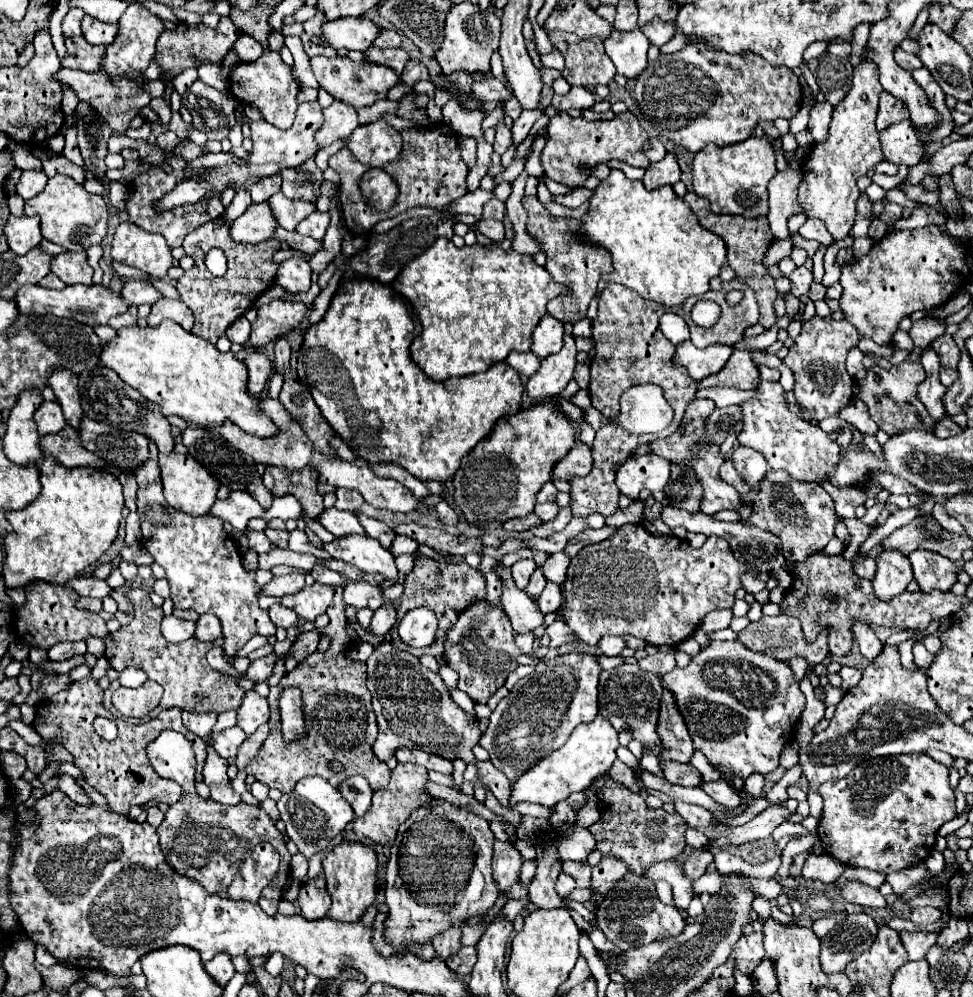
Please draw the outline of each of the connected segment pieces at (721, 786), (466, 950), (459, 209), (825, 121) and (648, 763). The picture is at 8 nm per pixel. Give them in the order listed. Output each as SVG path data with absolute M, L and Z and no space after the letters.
M716 780L716 782L704 782L702 790L718 804L726 806L726 808L738 808L738 796L732 792L732 788L728 788L728 784L724 784L724 780Z
M464 946L460 948L456 954L452 954L450 958L446 958L446 966L460 976L466 976L472 972L476 964L476 948L474 946Z
M478 188L476 192L470 192L466 196L462 196L460 200L452 202L450 206L446 206L444 210L438 210L440 214L476 214L480 216L482 214L482 208L488 200L494 198L494 192L486 192L482 188Z
M814 102L814 106L810 108L810 122L808 122L808 130L814 138L814 142L824 140L824 136L828 134L830 116L832 116L832 104L830 102Z
M644 754L640 760L640 763L642 767L648 772L663 778L662 770L660 770L660 762L656 756L651 754Z

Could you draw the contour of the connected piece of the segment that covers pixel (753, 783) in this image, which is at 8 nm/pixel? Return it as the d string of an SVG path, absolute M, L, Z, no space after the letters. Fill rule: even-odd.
M750 774L746 778L746 790L750 790L750 796L752 798L758 798L762 796L762 788L764 788L764 776L762 774Z

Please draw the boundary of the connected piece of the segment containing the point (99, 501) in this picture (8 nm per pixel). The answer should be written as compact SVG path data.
M44 458L40 466L40 482L42 492L30 506L16 512L6 512L6 518L12 524L12 532L4 536L6 556L2 562L2 578L6 588L24 588L34 580L64 584L72 578L78 578L90 564L98 562L104 556L104 552L118 536L124 496L116 476L110 476L104 470L94 468L66 468L54 462L54 458Z

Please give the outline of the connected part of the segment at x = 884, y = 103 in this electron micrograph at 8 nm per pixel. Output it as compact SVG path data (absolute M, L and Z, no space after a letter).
M890 92L880 94L880 110L878 110L878 118L876 118L878 130L884 130L900 120L906 120L908 116L910 116L908 108L904 108L904 104L898 98L894 98Z

